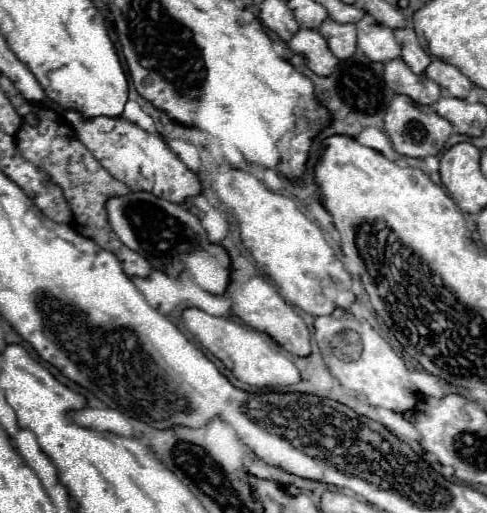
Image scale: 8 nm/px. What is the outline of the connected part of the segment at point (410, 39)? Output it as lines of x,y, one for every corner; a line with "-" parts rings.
412,28
394,30
394,36
398,38
398,44
402,46
402,60
410,66
410,70
414,74
424,74
424,70
432,62
432,58
418,44
418,38
416,38
414,30

